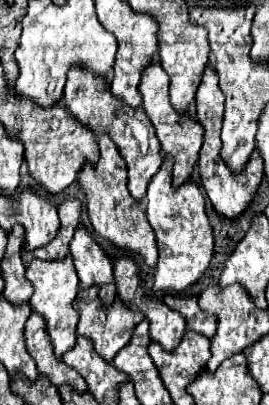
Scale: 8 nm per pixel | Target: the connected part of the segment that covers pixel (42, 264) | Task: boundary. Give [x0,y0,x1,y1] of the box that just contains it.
[27,254,79,358]

